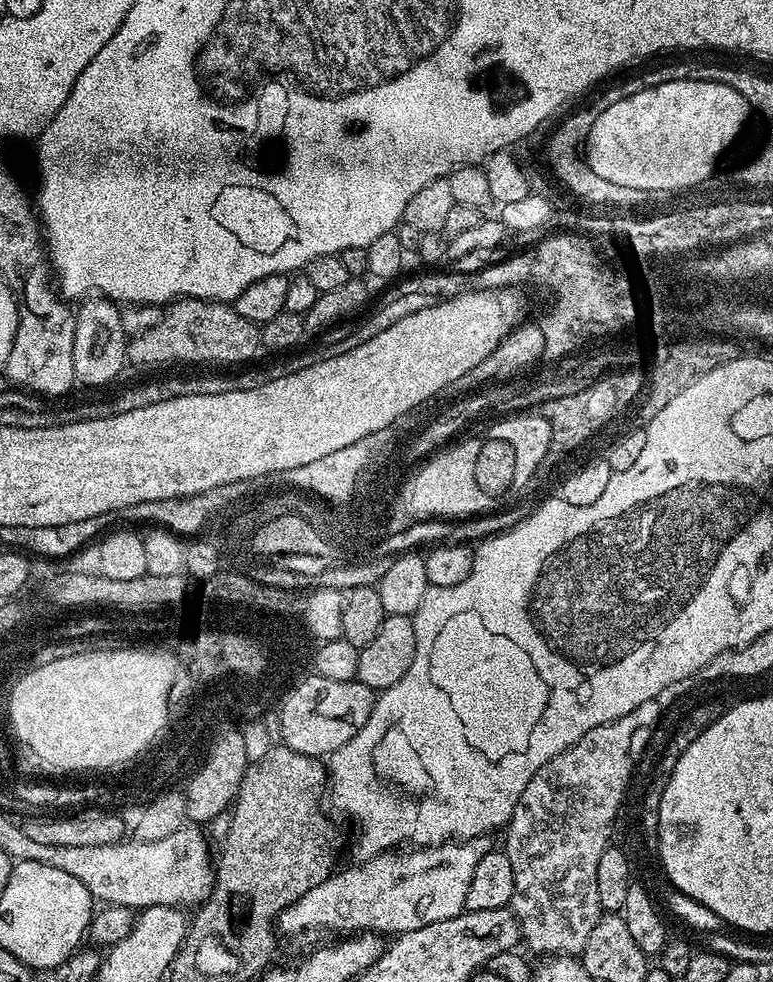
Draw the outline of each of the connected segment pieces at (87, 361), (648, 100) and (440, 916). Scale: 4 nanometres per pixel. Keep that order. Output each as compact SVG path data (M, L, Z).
M98 294L83 299L78 307L74 312L73 365L76 381L86 386L108 384L127 365L128 335L122 328L121 309L115 301Z
M664 80L649 88L640 88L636 93L625 94L618 102L604 104L590 126L586 159L590 170L598 178L622 182L622 186L675 187L682 182L698 180L706 166L716 161L716 152L724 148L726 138L740 128L740 121L750 117L746 98L722 82L709 80Z
M477 838L404 851L389 850L356 862L353 868L333 871L314 890L306 890L298 902L280 912L279 931L288 936L296 936L307 928L334 928L338 934L356 934L361 930L399 934L454 918L465 911L466 889L478 862L490 850L488 842Z

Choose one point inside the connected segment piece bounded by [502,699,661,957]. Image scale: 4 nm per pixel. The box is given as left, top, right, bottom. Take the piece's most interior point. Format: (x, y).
(556, 836)

